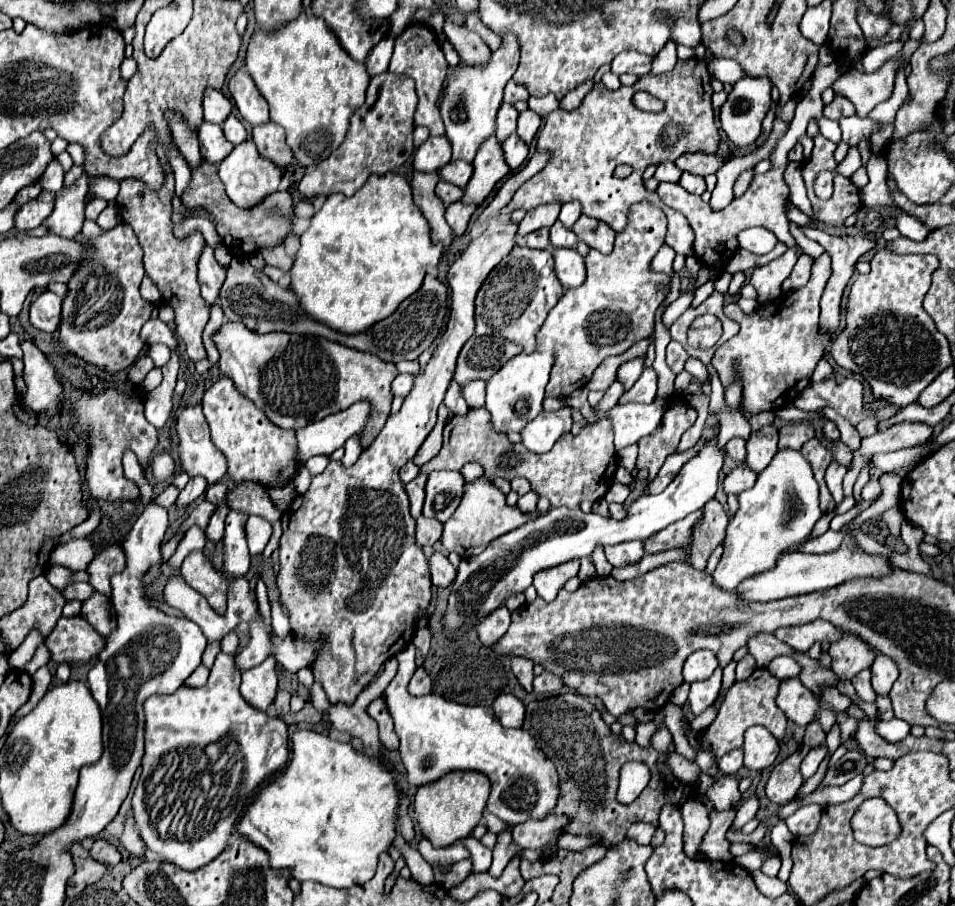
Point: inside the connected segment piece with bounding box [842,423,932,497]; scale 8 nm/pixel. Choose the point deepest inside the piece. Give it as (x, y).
(902, 435)

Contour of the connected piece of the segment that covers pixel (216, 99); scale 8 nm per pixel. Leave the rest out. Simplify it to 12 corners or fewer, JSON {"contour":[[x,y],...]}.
{"contour":[[218,89],[204,91],[204,121],[222,123],[232,103]]}

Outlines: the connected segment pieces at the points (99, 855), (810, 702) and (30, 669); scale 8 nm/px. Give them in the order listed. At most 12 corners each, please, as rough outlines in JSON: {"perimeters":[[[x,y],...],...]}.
{"perimeters":[[[102,839],[92,845],[90,853],[104,865],[118,865],[122,859],[110,841]],[[798,677],[780,683],[776,705],[800,727],[820,709]],[[38,645],[34,657],[26,663],[24,671],[34,675],[36,669],[50,661],[46,645]]]}

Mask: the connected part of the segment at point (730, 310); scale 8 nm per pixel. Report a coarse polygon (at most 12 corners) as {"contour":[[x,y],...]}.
{"contour":[[822,253],[808,285],[746,315],[716,349],[724,389],[742,383],[746,419],[792,403],[832,339],[818,305]]}

